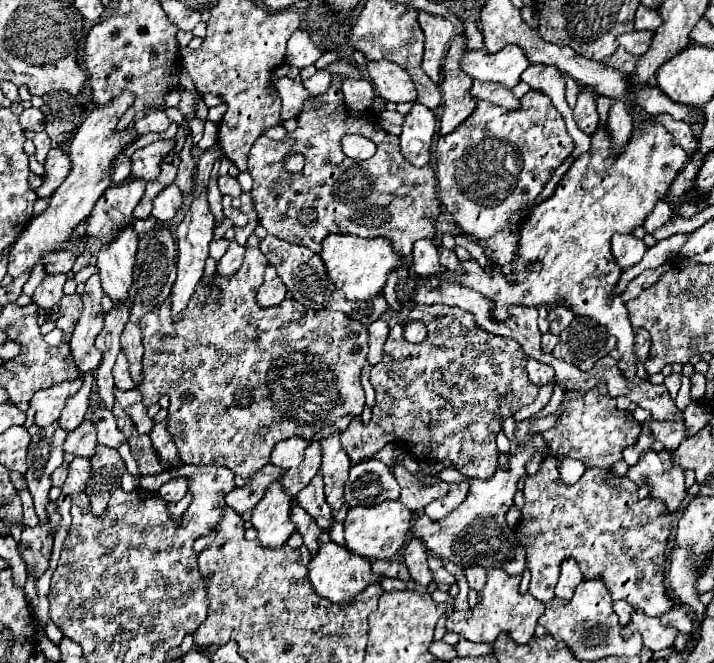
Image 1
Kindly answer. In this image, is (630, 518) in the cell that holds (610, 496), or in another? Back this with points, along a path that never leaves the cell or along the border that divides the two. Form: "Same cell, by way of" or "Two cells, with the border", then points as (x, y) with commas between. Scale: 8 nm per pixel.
Same cell, by way of (615, 510)

